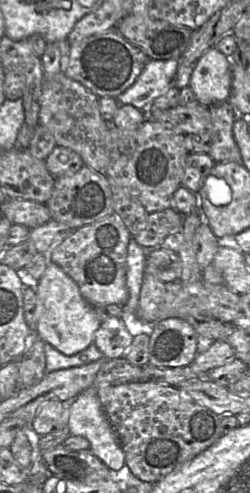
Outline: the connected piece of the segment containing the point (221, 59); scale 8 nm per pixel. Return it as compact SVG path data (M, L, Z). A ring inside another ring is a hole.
M215 46L208 48L195 63L188 86L196 101L203 106L227 102L231 87L231 59Z

